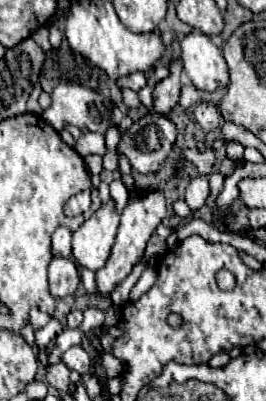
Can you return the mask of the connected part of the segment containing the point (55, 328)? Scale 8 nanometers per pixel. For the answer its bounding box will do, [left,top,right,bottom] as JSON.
[35,318,63,364]

